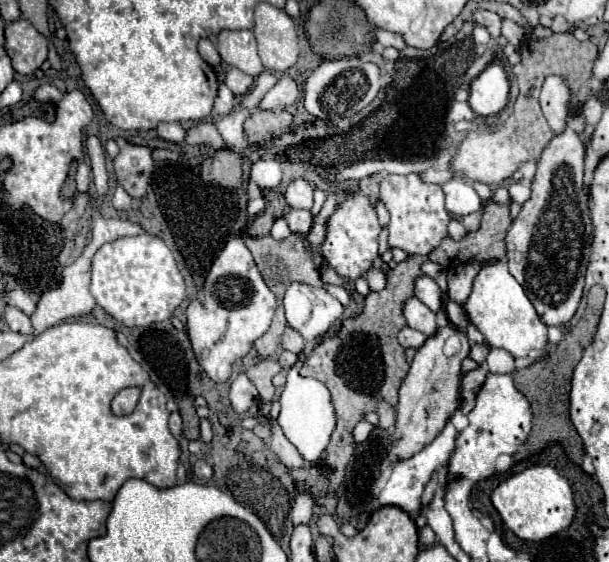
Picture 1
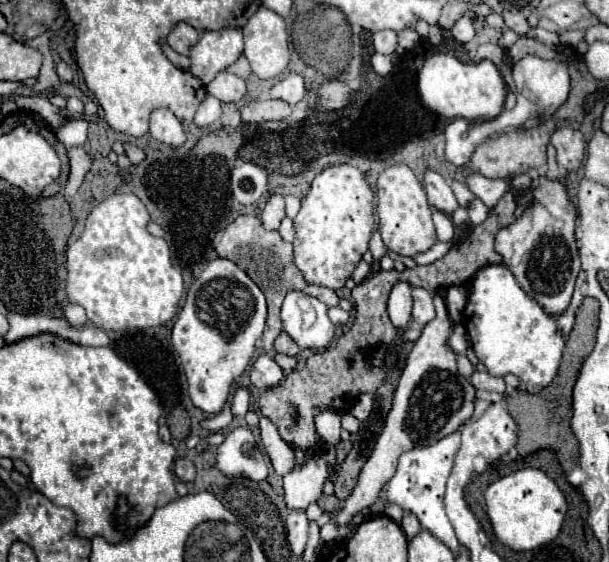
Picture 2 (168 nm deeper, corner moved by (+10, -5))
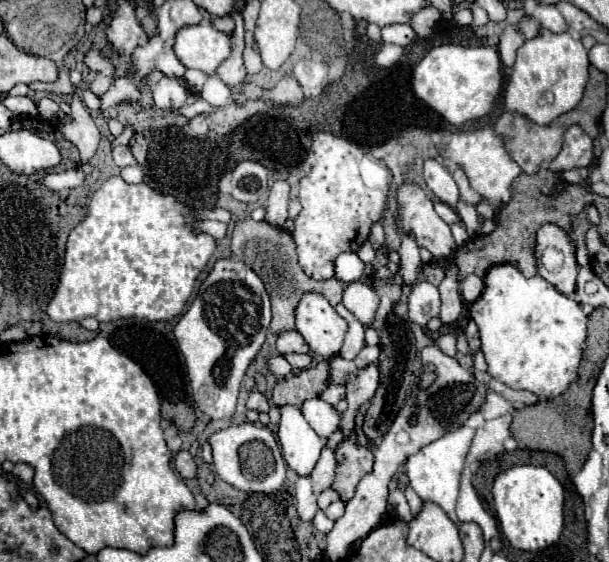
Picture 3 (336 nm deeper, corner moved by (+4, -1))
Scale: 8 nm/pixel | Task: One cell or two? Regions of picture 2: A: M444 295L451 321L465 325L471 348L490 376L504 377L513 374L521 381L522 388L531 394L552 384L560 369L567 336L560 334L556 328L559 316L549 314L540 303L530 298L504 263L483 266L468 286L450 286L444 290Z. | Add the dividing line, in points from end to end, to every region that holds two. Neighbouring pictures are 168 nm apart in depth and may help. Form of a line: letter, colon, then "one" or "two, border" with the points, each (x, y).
A: two, border (468, 286), (467, 300), (462, 312), (463, 322)

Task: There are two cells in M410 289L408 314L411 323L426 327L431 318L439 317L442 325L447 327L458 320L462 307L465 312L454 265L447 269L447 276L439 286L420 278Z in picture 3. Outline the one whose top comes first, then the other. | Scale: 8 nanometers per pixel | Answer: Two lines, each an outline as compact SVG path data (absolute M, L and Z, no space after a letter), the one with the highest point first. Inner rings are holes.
M451 265L447 269L447 276L442 280L442 283L437 286L439 289L439 295L441 298L441 308L439 313L439 318L442 321L442 325L447 327L448 324L454 324L456 320L458 320L458 316L460 316L460 312L462 312L462 307L464 307L465 312L465 304L463 303L462 296L459 291L459 283L457 282L457 268L454 265Z
M422 278L410 289L408 297L409 321L426 327L431 318L439 317L441 308L439 289Z

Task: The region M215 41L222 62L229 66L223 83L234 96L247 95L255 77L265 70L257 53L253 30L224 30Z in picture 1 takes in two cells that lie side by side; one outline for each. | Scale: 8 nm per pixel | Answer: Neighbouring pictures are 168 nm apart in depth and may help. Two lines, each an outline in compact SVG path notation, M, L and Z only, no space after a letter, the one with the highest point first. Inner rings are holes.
M224 30L215 41L222 62L229 67L236 67L251 77L264 72L253 30Z
M228 67L225 80L223 80L223 83L226 84L232 93L234 93L234 96L237 97L247 95L254 82L255 77L243 73L236 67Z

